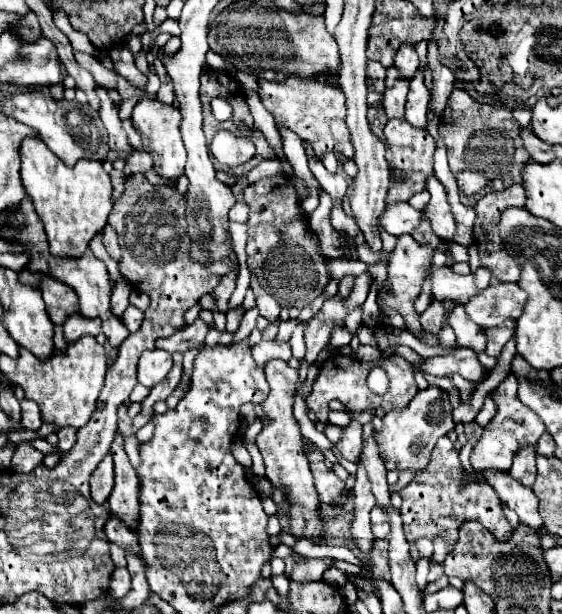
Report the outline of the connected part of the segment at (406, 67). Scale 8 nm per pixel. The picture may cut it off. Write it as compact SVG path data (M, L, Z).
M402 43L400 49L398 49L398 53L396 53L396 57L394 57L394 65L400 69L402 77L412 79L414 71L420 65L420 59L418 59L418 53L416 53L416 45Z

